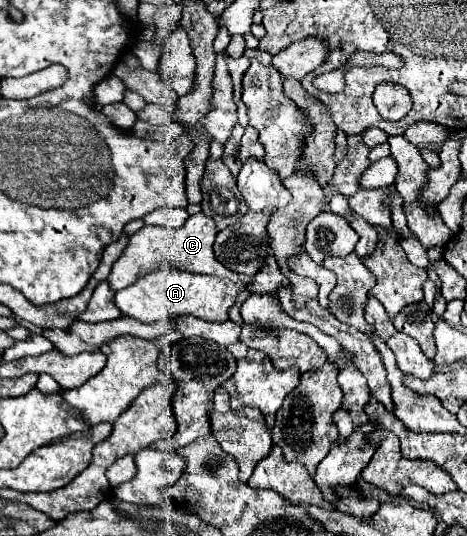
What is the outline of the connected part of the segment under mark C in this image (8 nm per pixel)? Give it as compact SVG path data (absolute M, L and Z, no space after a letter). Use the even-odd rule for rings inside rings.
M195 213L191 215L179 229L167 229L167 227L159 227L159 225L145 225L143 229L139 229L127 249L123 251L123 255L115 261L113 271L109 275L109 283L113 291L123 289L125 285L131 285L133 281L137 281L139 277L147 275L149 271L157 271L165 265L171 265L175 269L183 269L189 273L201 273L201 275L215 275L221 279L231 279L231 281L245 281L245 285L249 283L249 277L239 275L229 271L227 267L223 267L215 255L213 255L213 241L217 235L217 227L215 221L205 217L205 213Z

